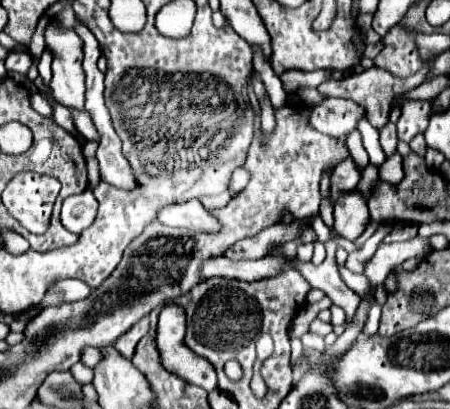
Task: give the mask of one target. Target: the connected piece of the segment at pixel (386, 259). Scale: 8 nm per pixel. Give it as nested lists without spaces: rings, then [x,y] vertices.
[[[415,237],[411,241],[403,241],[403,243],[391,243],[385,245],[381,243],[377,253],[367,261],[365,265],[365,277],[371,281],[371,285],[379,285],[387,279],[387,275],[391,273],[391,269],[401,267],[401,263],[409,257],[425,257],[425,253],[431,251],[431,245],[425,237]]]

